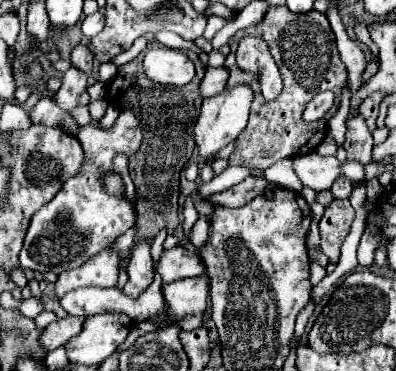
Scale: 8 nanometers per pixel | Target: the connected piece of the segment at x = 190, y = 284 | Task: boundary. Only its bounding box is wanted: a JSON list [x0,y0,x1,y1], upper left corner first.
[154,274,210,332]

